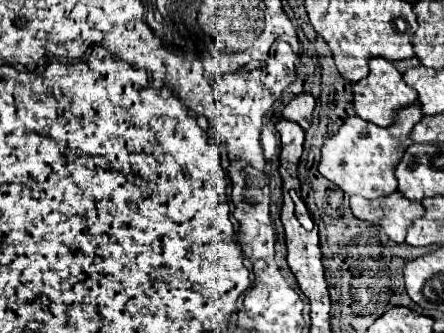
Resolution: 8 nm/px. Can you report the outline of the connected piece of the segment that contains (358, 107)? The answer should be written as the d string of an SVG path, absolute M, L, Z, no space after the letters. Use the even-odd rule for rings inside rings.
M373 58L369 60L369 76L359 80L357 84L353 84L353 94L355 94L355 112L357 116L361 116L363 120L369 120L373 124L379 126L389 126L393 122L393 114L397 108L409 106L417 100L417 92L413 92L413 88L409 88L403 80L403 76L397 72L397 68L385 60L385 58Z

